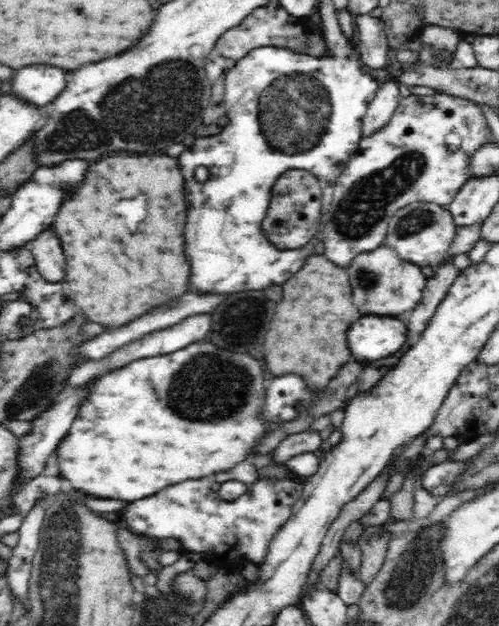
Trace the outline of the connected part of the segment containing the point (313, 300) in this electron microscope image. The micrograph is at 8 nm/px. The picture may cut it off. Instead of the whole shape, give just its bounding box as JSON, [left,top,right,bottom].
[265,253,357,390]

